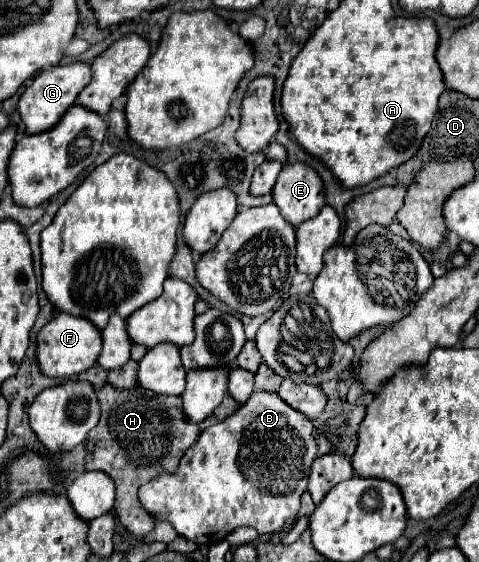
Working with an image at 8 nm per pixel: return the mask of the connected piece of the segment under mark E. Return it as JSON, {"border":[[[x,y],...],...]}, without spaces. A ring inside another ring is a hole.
{"border":[[[289,163],[273,187],[273,203],[281,209],[281,215],[297,227],[305,219],[315,217],[325,205],[323,181],[311,165]]]}

